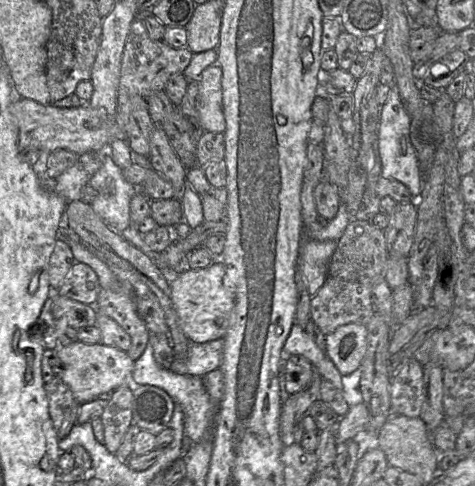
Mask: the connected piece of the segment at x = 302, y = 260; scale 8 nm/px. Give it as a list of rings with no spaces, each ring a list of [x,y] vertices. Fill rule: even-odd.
[[[309,238],[300,247],[298,269],[311,298],[326,279],[328,264],[337,248],[337,242],[334,240],[317,241]]]

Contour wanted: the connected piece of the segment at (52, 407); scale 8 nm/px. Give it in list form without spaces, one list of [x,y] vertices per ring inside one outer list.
[[[55,375],[44,383],[49,415],[58,439],[65,438],[77,423],[80,403],[75,399],[69,386]]]

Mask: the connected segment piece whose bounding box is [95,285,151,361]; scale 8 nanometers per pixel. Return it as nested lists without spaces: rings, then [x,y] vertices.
[[[101,288],[95,307],[115,320],[130,336],[131,347],[127,351],[129,357],[136,361],[144,352],[151,333],[136,312],[134,303],[126,288]]]

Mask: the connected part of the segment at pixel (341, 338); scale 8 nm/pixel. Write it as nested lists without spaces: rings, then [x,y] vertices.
[[[346,324],[325,336],[326,354],[342,376],[356,371],[367,350],[367,329]]]

